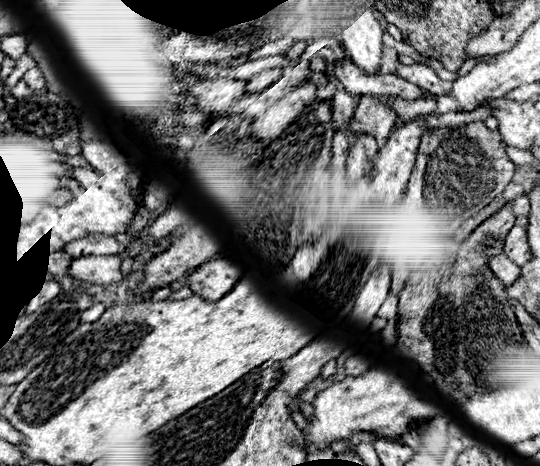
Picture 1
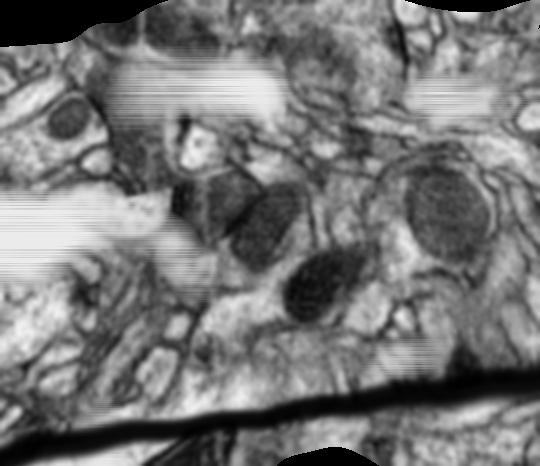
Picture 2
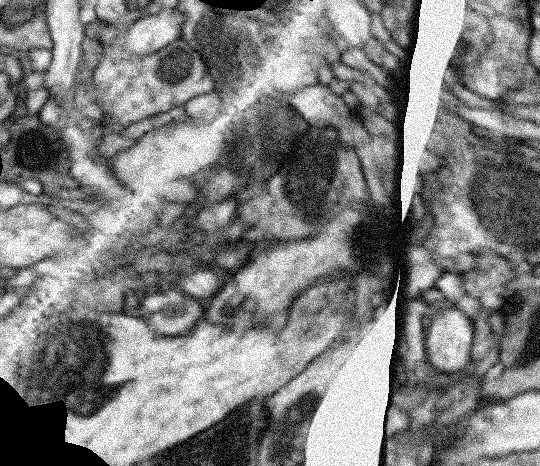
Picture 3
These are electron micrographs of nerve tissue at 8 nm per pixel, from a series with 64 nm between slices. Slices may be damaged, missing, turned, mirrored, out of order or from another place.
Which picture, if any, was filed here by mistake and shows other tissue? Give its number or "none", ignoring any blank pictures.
none

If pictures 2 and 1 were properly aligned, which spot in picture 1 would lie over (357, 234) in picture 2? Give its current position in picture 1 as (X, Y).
(372, 182)

